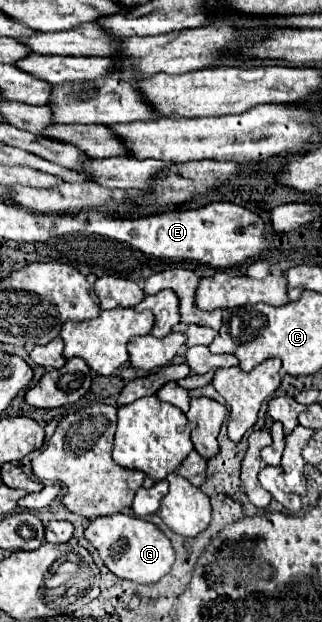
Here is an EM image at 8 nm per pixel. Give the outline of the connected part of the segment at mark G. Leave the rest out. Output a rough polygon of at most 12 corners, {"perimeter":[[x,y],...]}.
{"perimeter":[[99,516],[85,536],[115,576],[157,582],[175,550],[155,524]]}

